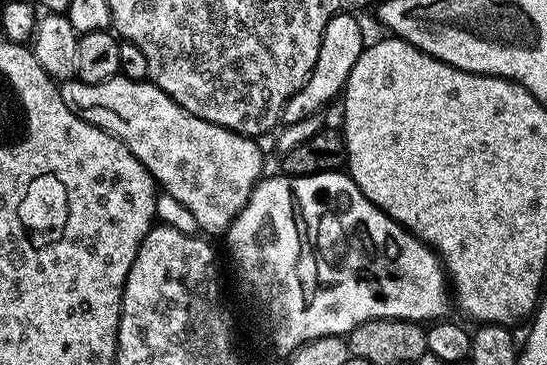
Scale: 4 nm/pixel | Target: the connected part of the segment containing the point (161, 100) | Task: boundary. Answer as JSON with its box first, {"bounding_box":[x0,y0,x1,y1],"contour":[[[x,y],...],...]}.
{"bounding_box":[58,74,264,237],"contour":[[[120,74],[96,84],[87,84],[78,78],[64,80],[58,87],[65,106],[69,106],[73,114],[125,142],[125,146],[129,146],[132,154],[142,162],[145,170],[149,170],[149,174],[166,195],[177,198],[177,202],[181,202],[181,206],[185,206],[185,210],[193,214],[199,232],[208,237],[222,237],[226,233],[227,227],[237,218],[249,194],[264,175],[263,152],[255,145],[258,143],[252,137],[242,136],[240,132],[189,114],[169,99],[156,84],[144,80],[131,80],[128,76]]]}

